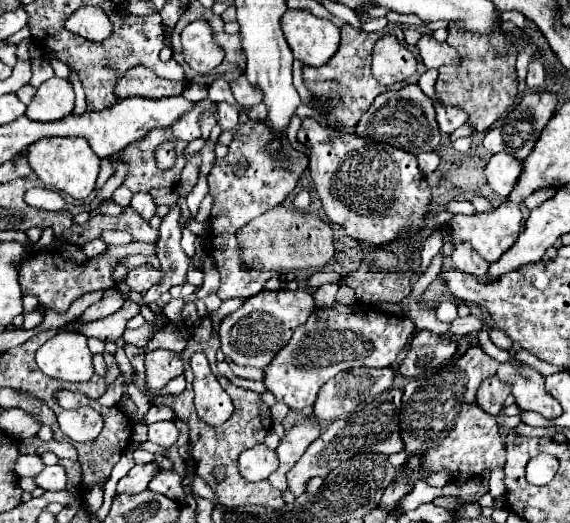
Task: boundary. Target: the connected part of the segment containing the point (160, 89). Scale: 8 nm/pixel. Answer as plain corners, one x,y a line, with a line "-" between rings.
132,67
116,85
116,93
120,95
120,99
134,97
134,95
146,99
162,99
170,95
180,95
184,87
186,87
186,79
174,83
158,77
148,67

